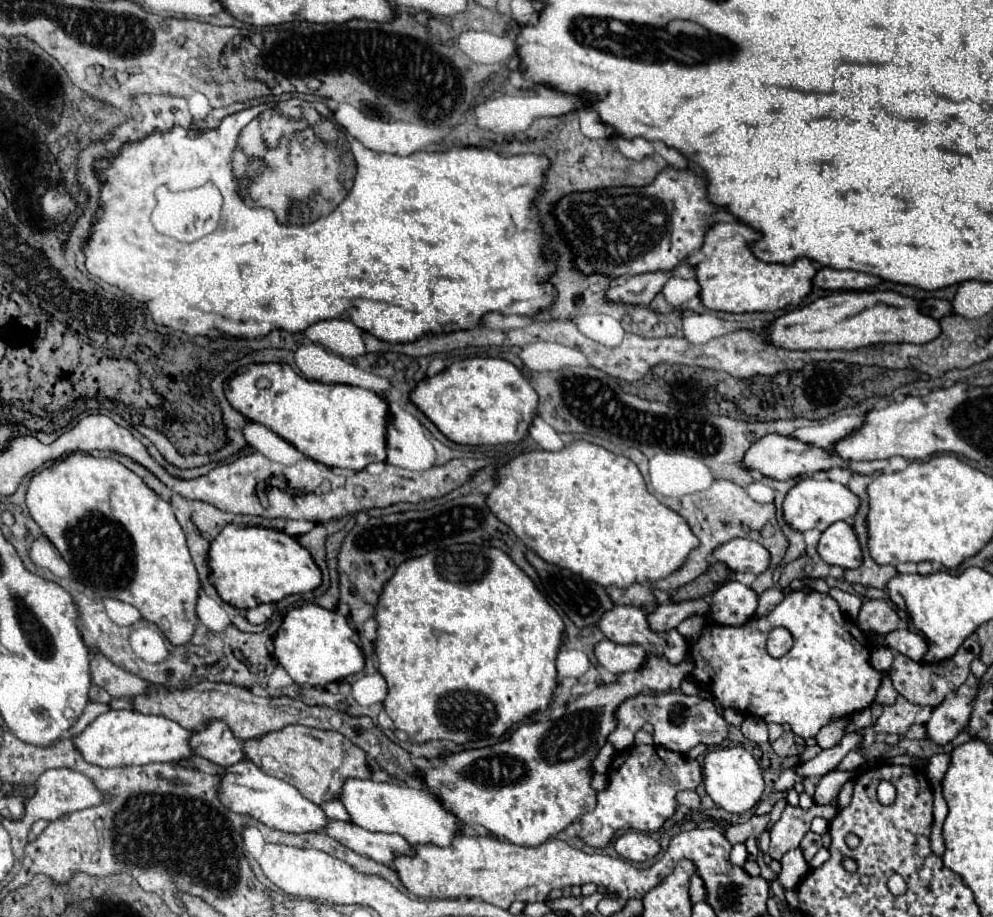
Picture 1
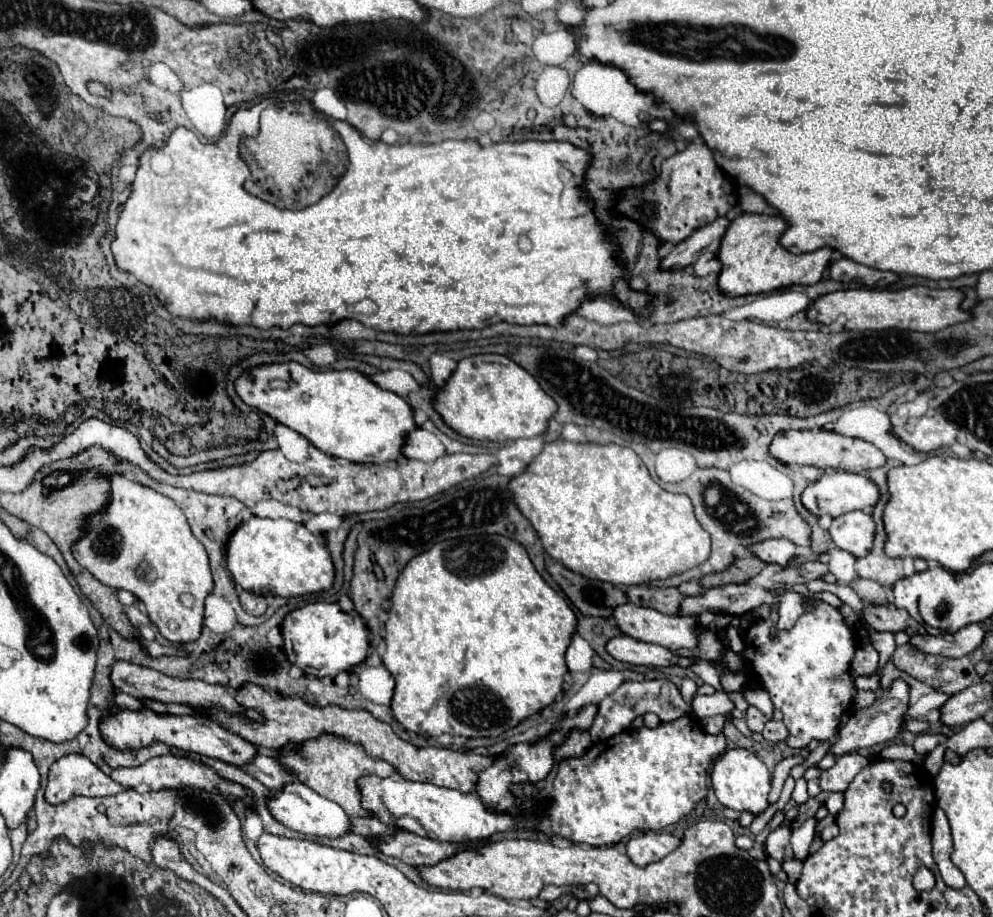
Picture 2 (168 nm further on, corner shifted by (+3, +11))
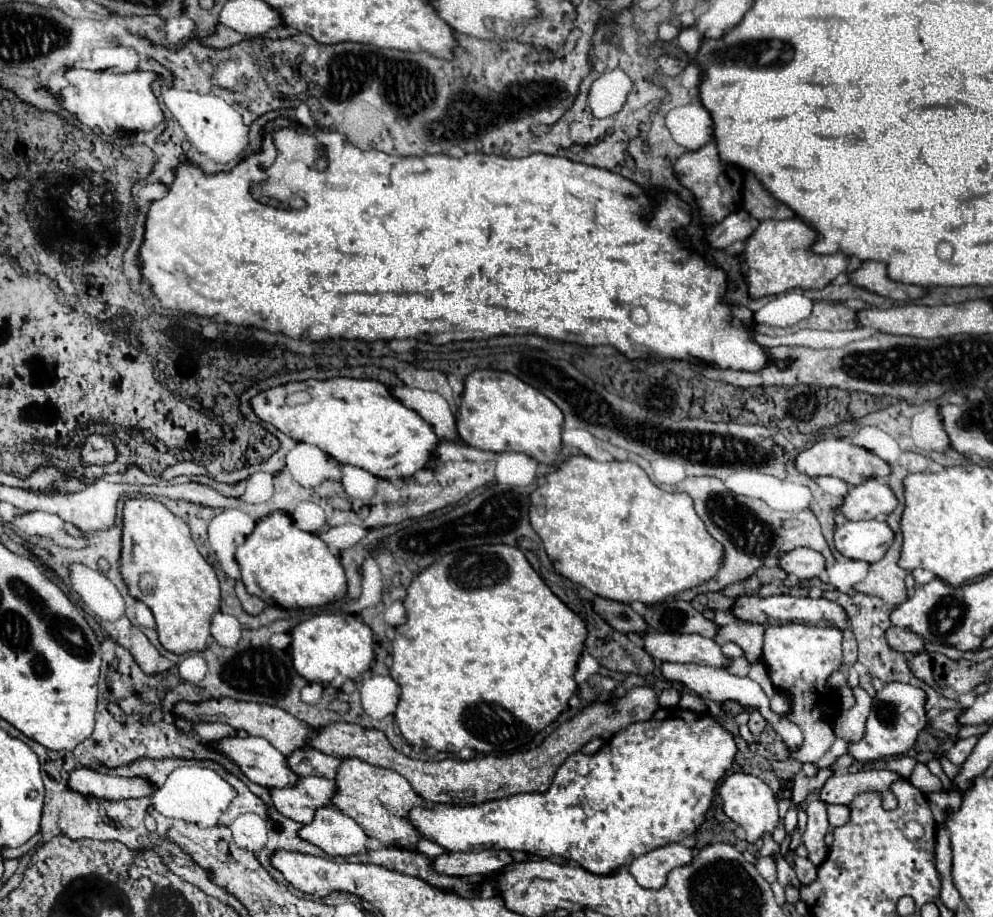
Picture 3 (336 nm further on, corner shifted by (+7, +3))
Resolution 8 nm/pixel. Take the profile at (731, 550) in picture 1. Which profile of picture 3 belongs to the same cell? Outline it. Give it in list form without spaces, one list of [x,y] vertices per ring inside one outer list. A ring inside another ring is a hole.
[[[794,548],[790,552],[784,552],[778,558],[778,566],[786,574],[794,574],[800,580],[808,580],[808,578],[818,576],[822,582],[828,582],[824,558],[820,556],[820,552],[814,552],[810,548]]]

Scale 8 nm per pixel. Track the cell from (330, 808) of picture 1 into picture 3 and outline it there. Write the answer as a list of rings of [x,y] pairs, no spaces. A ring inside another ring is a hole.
[[[424,838],[416,840],[416,850],[418,850],[420,854],[428,856],[428,858],[432,858],[432,856],[440,856],[440,854],[444,854],[444,852],[446,852],[442,846],[438,846],[438,844],[430,842],[430,840],[424,840]]]

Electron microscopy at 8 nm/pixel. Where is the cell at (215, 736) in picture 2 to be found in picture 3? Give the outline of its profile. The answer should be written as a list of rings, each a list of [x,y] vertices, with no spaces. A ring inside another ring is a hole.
[[[232,736],[210,744],[210,748],[224,754],[246,778],[260,786],[284,788],[296,782],[296,774],[286,764],[286,756],[264,738]]]

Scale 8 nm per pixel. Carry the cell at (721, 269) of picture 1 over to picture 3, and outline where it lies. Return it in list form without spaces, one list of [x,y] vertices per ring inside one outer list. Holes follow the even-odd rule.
[[[800,218],[760,222],[744,242],[744,264],[748,266],[746,272],[748,296],[756,300],[764,296],[776,296],[792,288],[802,290],[824,288],[838,276],[838,262],[840,262],[840,274],[846,272],[848,258],[844,254],[840,254],[840,258],[838,254],[820,256],[810,250],[814,238],[816,238],[814,230],[806,226]]]

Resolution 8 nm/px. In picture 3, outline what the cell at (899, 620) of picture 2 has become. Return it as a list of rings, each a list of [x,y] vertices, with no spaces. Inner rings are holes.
[[[890,626],[886,630],[886,640],[898,652],[912,652],[912,654],[916,654],[916,652],[924,650],[924,640],[918,634],[914,634],[912,630],[908,630],[908,628]]]

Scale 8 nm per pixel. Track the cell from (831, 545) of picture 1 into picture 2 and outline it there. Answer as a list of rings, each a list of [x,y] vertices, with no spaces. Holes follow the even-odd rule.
[[[848,512],[838,518],[834,518],[830,526],[830,538],[832,542],[854,554],[854,556],[866,556],[872,550],[874,534],[876,534],[876,522],[872,514],[868,512]]]

